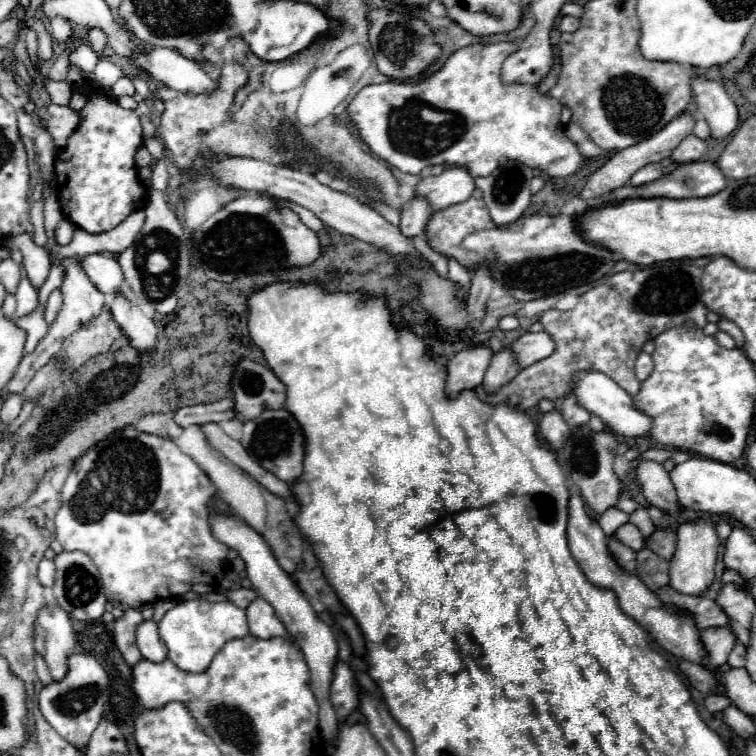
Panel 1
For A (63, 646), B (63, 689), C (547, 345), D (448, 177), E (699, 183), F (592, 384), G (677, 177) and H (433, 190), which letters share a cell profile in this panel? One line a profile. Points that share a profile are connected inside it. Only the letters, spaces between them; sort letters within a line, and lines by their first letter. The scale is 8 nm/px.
A
B
C
D H
E G
F

